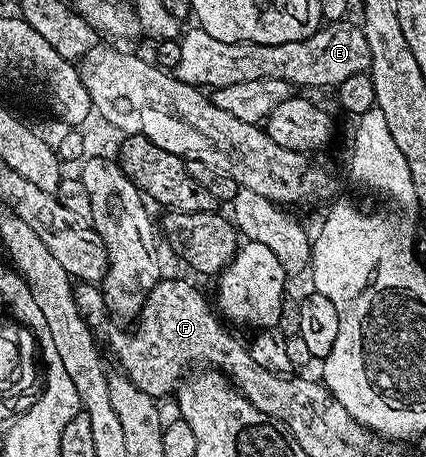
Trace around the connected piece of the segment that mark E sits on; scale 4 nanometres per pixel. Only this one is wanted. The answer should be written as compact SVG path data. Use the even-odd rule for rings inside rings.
M340 20L324 25L313 36L300 42L289 44L253 44L252 42L226 42L209 36L209 32L192 28L182 35L181 62L173 69L176 78L187 82L190 86L200 88L214 88L229 84L242 84L244 80L285 80L292 87L299 86L331 86L338 87L340 82L349 80L349 76L357 76L370 71L371 56L369 44L365 40L362 29L358 25L350 26L350 21Z

